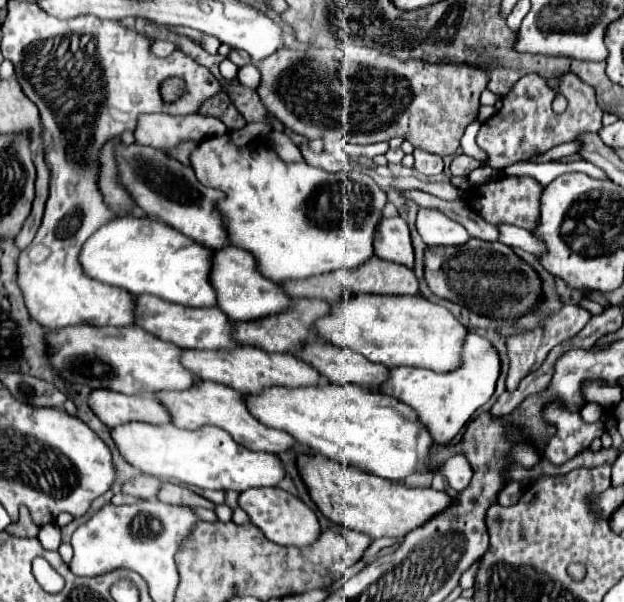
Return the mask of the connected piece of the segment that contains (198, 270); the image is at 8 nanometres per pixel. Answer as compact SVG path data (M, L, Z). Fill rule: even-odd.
M121 216L107 222L83 244L79 262L87 276L135 296L153 294L193 308L217 306L217 290L211 284L213 252L155 218Z

